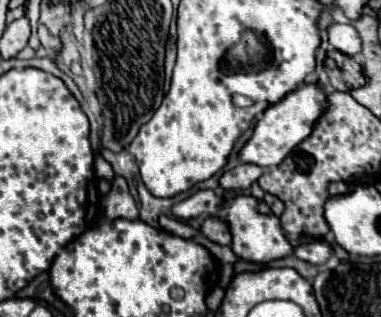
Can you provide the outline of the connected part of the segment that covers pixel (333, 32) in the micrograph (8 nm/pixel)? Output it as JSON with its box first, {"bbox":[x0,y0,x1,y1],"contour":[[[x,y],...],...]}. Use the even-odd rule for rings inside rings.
{"bbox":[329,23,361,55],"contour":[[[333,23],[329,29],[329,43],[341,51],[341,53],[347,53],[347,55],[355,55],[361,51],[361,39],[359,39],[359,33],[355,31],[353,25],[349,23]]]}

